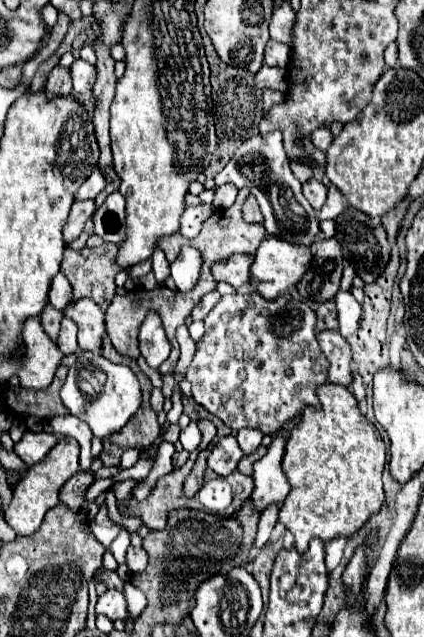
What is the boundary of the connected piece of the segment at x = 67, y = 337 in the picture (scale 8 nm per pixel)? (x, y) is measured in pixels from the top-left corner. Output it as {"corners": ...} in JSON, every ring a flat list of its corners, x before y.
{"corners":[[64,317,62,319,62,327,60,327,60,333,58,333,58,341,56,341,56,345,58,345,58,349,64,353,64,355,68,355,68,353,78,353,80,349,78,349,78,343,76,343,76,325,74,325,74,321,72,319,68,319,68,317]]}

